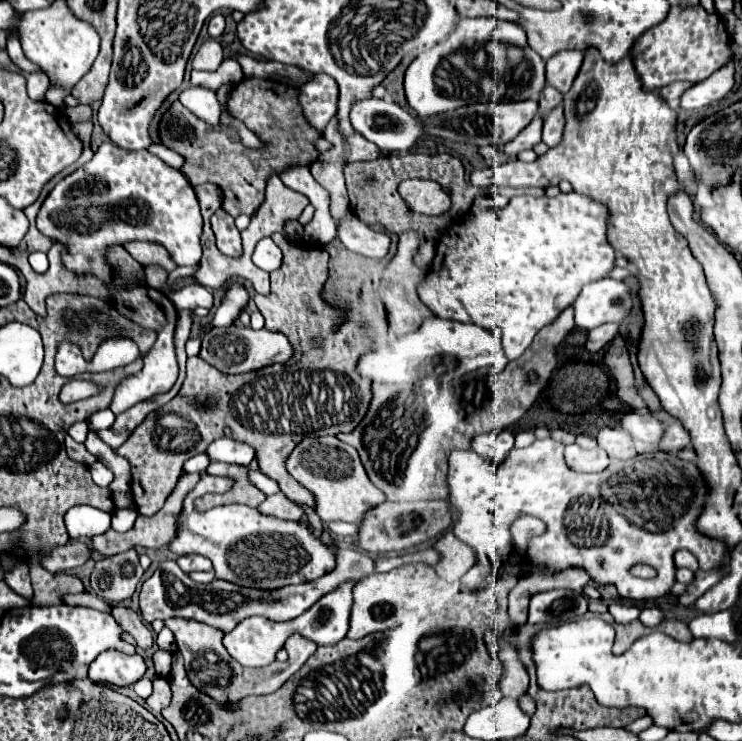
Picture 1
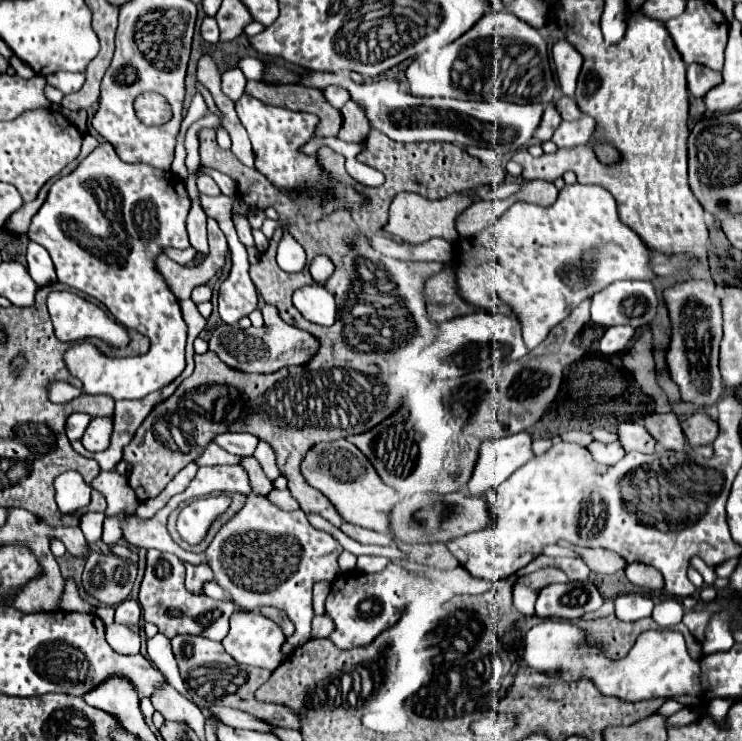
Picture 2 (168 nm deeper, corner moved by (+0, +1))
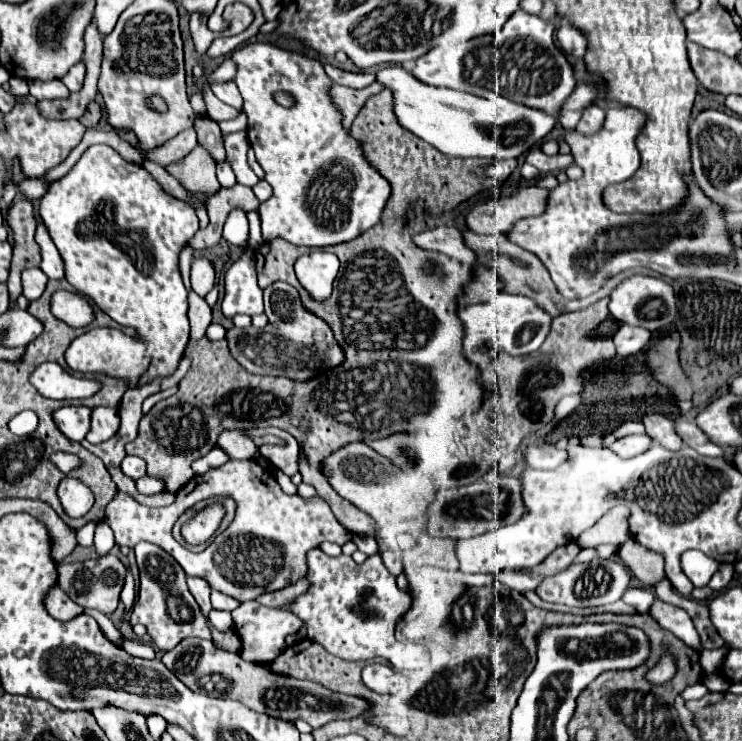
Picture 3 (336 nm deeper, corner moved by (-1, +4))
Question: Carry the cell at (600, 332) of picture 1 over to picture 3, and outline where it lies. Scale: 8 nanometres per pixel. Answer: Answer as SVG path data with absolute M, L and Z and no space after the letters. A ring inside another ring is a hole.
M622 325L616 333L614 333L614 345L616 345L616 353L626 357L626 355L634 355L640 349L644 349L650 341L650 331L644 327L636 327L636 325Z

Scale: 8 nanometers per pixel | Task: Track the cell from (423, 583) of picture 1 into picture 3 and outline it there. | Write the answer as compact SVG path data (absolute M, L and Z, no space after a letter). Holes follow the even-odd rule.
M322 549L308 553L308 577L312 585L308 593L298 597L288 611L308 623L308 637L320 643L328 653L348 659L386 657L396 669L410 669L408 659L402 659L402 645L394 637L398 619L410 609L412 597L398 589L396 577L386 569L378 555L368 557L362 565L352 557L328 557Z

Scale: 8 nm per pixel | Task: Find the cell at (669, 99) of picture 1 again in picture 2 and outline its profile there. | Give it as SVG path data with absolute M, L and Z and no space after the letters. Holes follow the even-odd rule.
M689 64L687 66L687 82L689 82L689 92L695 98L703 98L709 90L721 84L721 72L715 72L711 68L699 68L699 64Z

